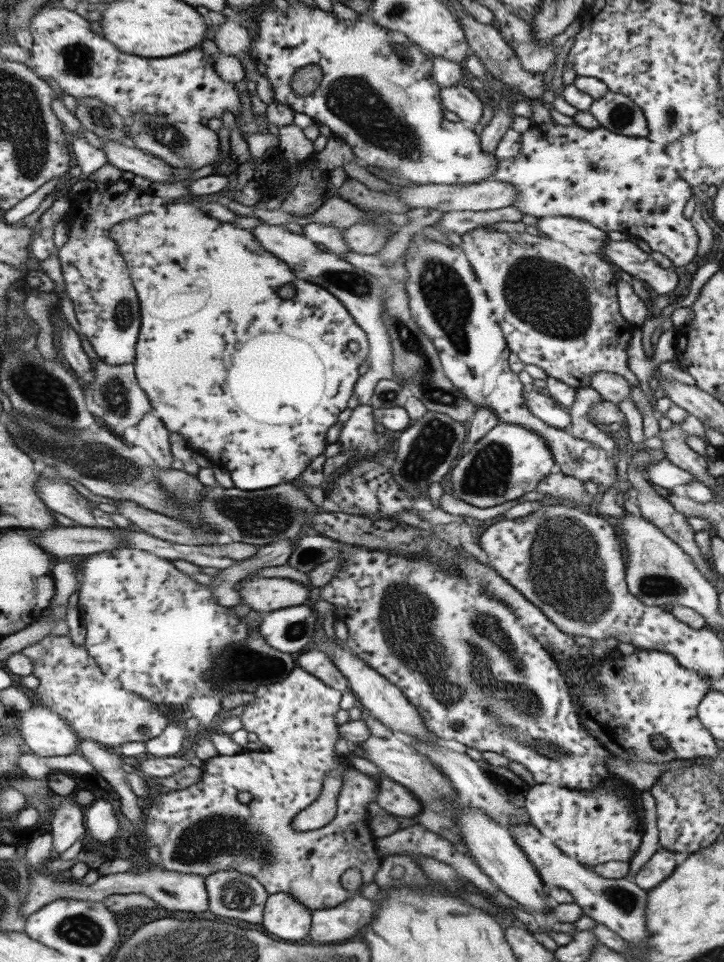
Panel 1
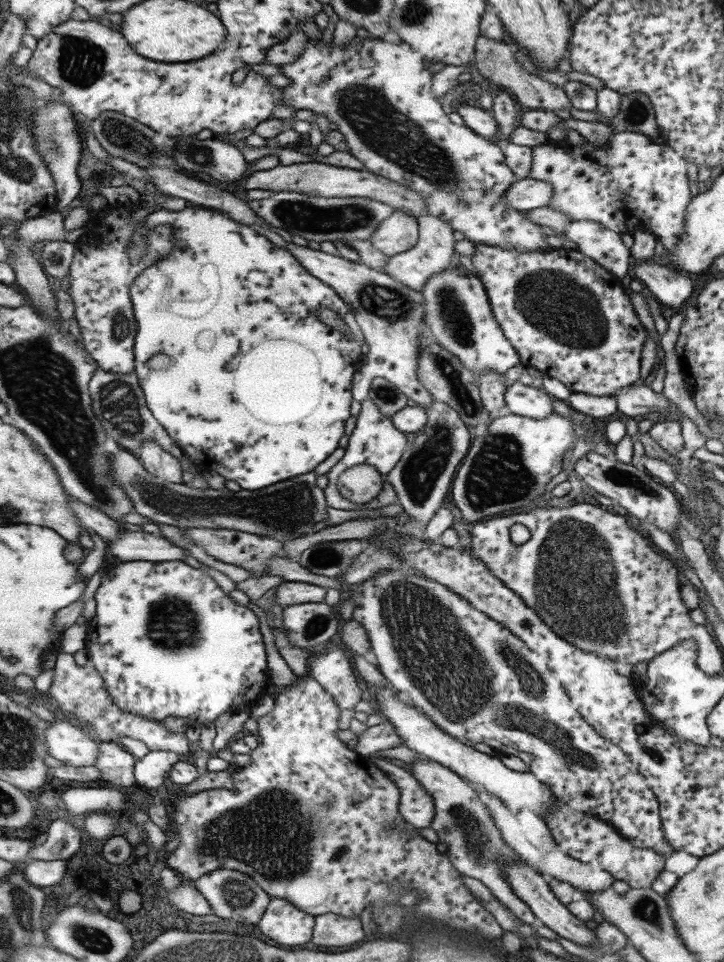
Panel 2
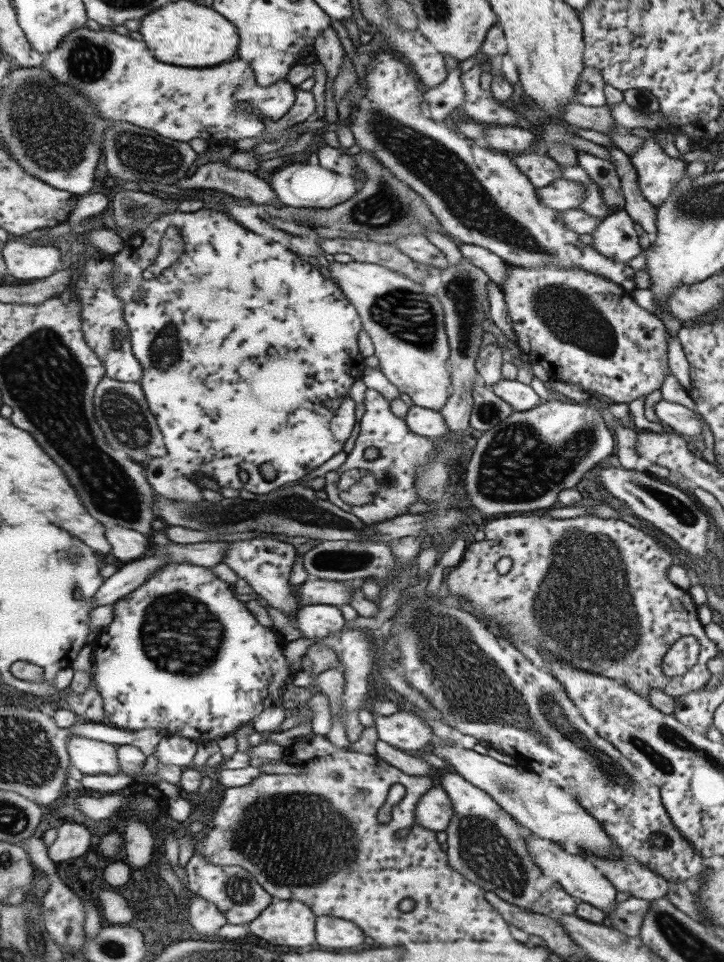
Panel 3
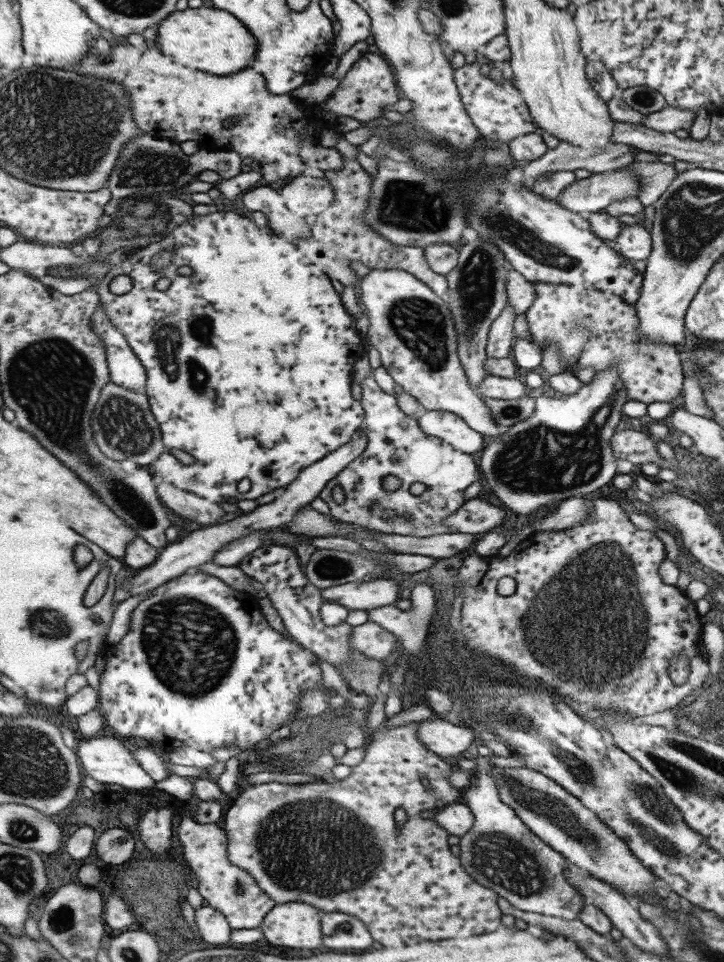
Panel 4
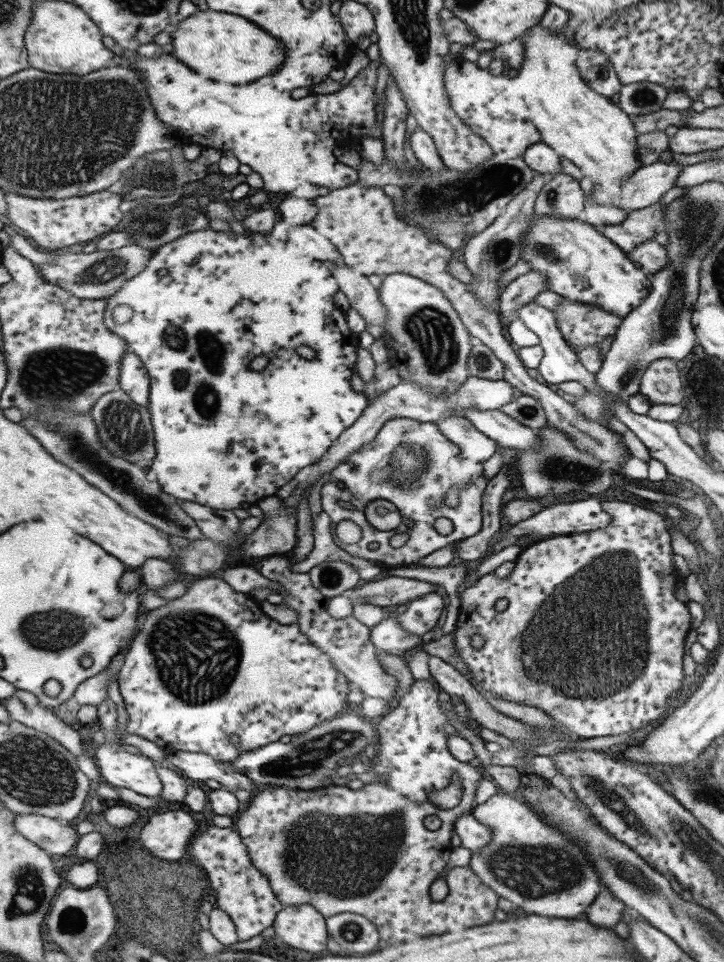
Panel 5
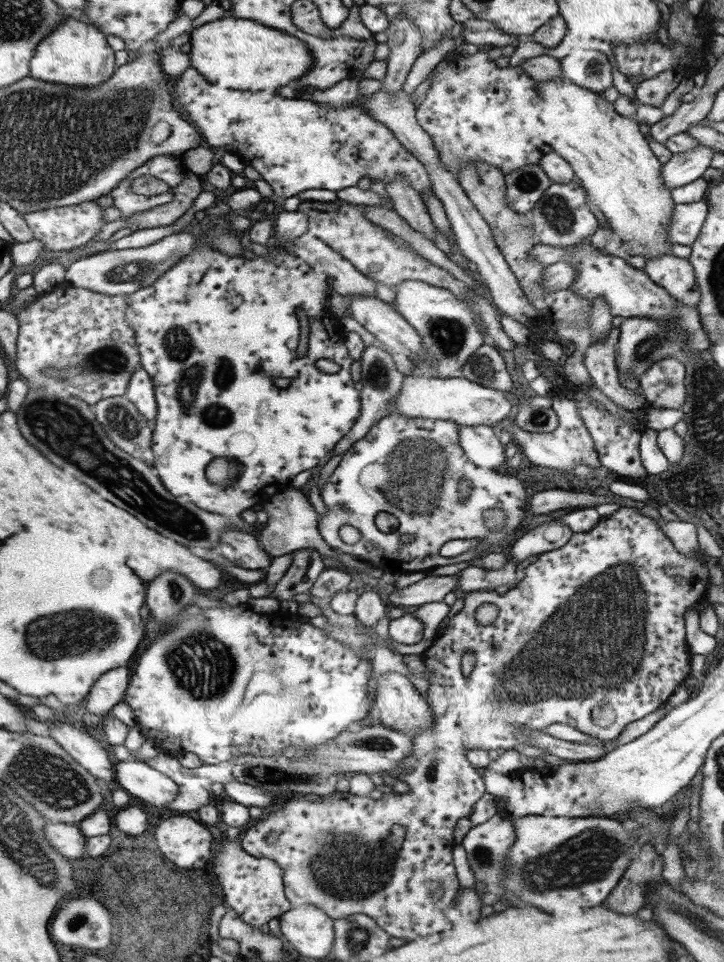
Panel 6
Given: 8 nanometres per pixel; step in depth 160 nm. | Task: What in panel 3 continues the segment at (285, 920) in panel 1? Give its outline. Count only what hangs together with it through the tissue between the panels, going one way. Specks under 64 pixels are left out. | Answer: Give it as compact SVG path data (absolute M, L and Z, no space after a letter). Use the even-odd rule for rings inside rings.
M278 899L267 907L253 922L249 923L250 932L265 941L279 946L311 946L318 942L318 915L307 903Z

